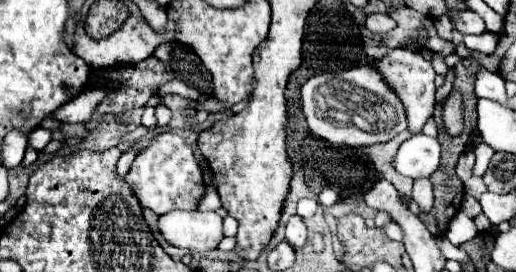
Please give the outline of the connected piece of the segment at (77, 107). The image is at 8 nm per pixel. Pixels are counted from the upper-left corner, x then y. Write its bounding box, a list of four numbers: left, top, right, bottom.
[53,89,105,123]

